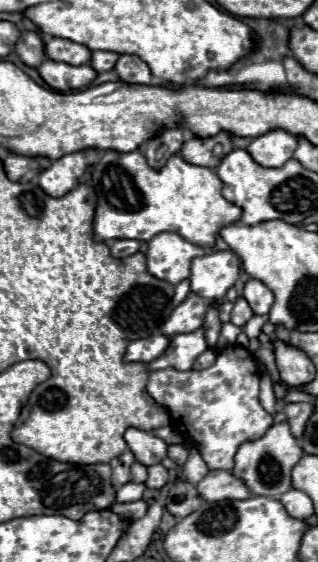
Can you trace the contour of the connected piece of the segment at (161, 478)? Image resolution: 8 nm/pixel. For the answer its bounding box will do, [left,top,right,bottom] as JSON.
[146,465,168,489]

